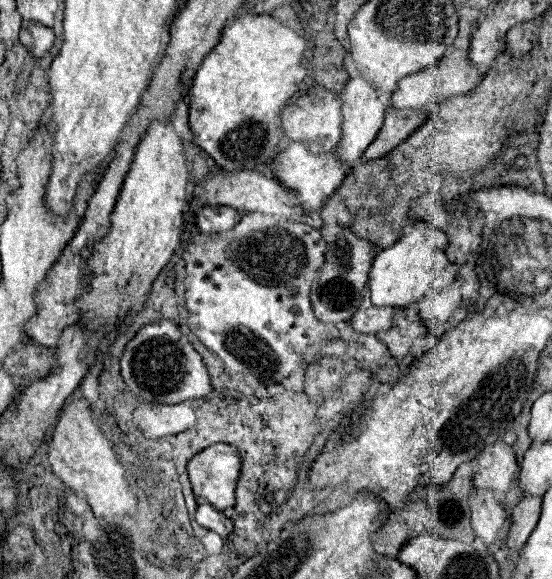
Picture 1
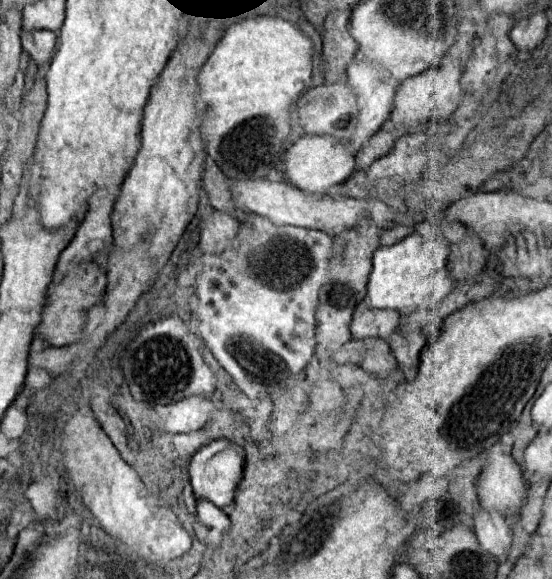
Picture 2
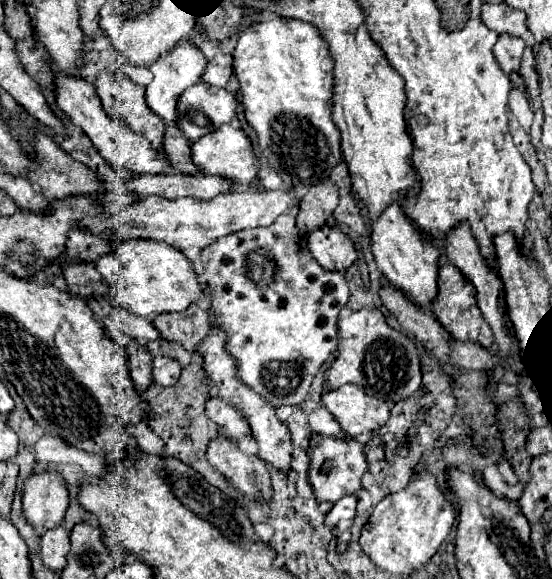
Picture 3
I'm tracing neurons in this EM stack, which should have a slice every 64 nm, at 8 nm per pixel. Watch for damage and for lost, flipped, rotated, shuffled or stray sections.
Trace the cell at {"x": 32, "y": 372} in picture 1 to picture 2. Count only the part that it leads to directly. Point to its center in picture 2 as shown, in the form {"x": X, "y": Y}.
{"x": 59, "y": 362}

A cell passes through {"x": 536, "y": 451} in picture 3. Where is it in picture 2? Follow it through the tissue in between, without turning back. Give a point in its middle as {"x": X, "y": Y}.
{"x": 1, "y": 446}

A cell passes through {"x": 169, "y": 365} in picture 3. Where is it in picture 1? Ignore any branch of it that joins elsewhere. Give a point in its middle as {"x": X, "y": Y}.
{"x": 366, "y": 348}

